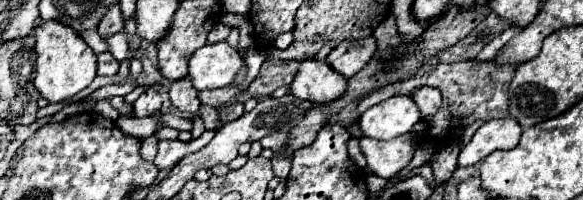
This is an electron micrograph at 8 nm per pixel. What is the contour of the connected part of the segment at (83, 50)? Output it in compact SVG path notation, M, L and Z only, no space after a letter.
M56 20L36 26L36 54L38 60L34 86L52 104L70 100L96 78L96 54L92 48L72 28L66 28Z

